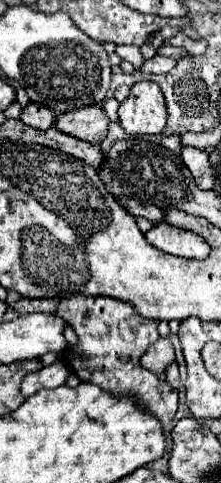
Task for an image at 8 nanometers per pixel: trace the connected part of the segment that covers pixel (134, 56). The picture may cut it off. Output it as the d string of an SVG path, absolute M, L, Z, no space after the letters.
M119 45L119 47L117 47L117 55L119 55L121 59L129 61L137 71L141 71L141 67L143 67L143 63L145 63L139 47L133 47L133 45Z

